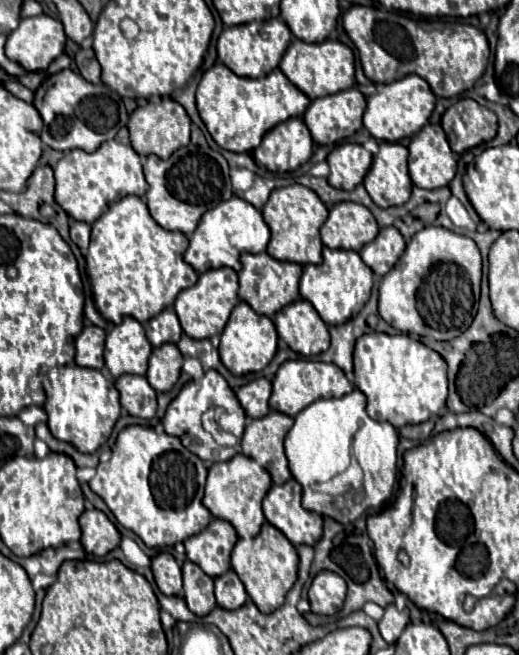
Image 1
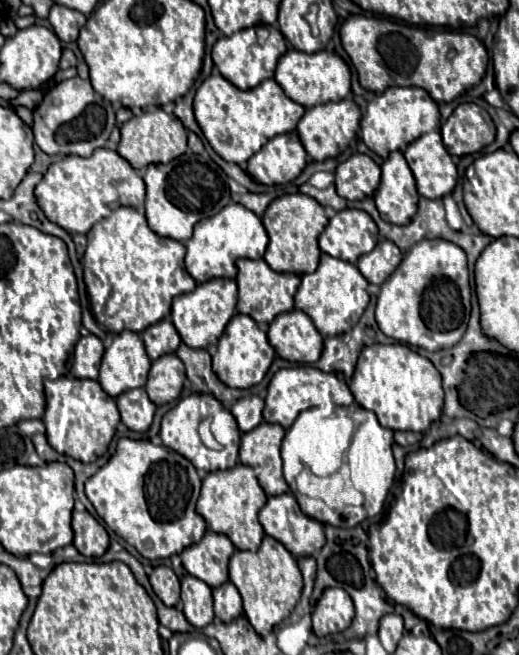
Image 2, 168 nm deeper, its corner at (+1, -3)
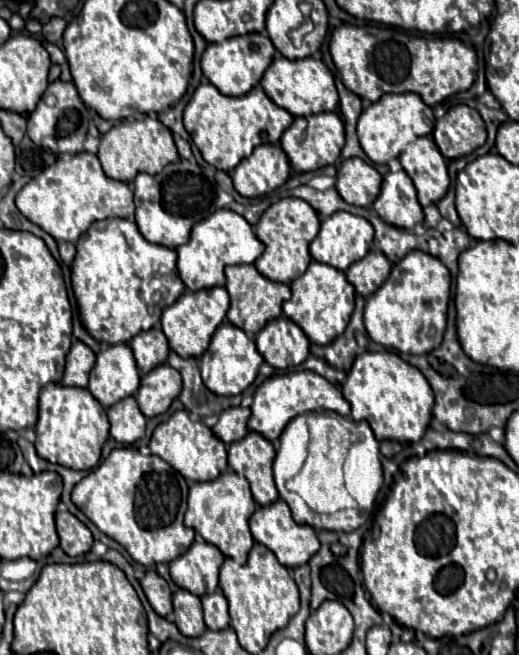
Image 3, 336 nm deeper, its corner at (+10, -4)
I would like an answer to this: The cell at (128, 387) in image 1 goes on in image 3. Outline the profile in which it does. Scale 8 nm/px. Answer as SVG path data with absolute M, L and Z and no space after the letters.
M126 397L118 401L116 405L106 409L108 421L110 421L110 435L118 443L132 445L134 441L144 437L146 431L146 417L138 409L138 403L134 397Z

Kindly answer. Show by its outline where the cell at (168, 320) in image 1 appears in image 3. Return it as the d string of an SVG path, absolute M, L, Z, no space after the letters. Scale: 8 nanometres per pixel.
M158 327L138 333L130 341L130 349L132 349L136 365L142 373L150 373L156 365L162 365L170 353L168 341L166 341L162 329L158 329Z

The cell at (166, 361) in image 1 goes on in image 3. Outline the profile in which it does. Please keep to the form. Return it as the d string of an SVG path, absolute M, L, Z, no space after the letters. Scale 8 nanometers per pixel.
M168 363L158 365L154 371L142 375L140 389L136 393L136 401L144 417L156 417L168 411L172 401L180 395L182 377Z

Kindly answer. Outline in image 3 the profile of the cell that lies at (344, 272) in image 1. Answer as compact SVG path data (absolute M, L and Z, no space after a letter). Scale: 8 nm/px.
M312 261L306 273L290 283L290 289L292 289L292 299L284 303L284 315L296 325L300 325L300 329L312 343L328 345L330 341L334 341L338 335L344 333L350 315L354 311L354 287L348 283L342 271Z

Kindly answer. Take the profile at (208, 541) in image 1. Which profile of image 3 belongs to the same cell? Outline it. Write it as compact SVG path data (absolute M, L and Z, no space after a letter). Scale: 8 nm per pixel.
M196 539L192 547L170 563L170 577L180 587L198 597L218 589L218 569L224 555L204 539Z

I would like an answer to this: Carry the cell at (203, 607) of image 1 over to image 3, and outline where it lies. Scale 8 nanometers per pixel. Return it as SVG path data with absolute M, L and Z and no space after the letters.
M178 589L174 593L174 615L176 615L176 627L186 637L198 637L206 631L204 619L202 619L202 605L200 597L192 595L190 591Z

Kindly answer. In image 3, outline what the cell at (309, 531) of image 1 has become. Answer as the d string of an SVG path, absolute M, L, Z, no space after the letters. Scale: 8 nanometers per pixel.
M278 499L276 503L272 503L268 507L258 507L254 511L254 515L250 517L250 531L252 531L254 539L260 545L268 547L278 557L278 561L288 569L296 569L296 567L308 563L310 557L320 549L320 541L318 541L314 529L310 525L298 525L290 515L290 507L282 499Z

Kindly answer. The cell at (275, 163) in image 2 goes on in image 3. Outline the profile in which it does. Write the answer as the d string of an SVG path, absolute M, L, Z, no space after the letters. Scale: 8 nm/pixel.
M260 145L234 169L234 189L242 197L260 197L290 177L290 163L280 145Z

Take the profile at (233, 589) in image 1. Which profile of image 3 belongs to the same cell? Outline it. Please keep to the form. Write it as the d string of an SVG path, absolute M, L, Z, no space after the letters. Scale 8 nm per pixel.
M214 591L212 595L204 595L202 607L204 607L204 623L208 629L220 631L220 629L226 629L230 625L228 601L222 595L222 591Z

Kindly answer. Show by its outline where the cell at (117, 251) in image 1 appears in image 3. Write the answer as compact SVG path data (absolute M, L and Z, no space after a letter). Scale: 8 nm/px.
M104 219L90 225L90 229L76 243L76 257L72 263L72 289L78 301L78 311L86 331L100 343L118 345L130 343L136 333L148 331L160 323L160 313L172 305L182 293L184 283L176 269L176 251L148 243L134 221L128 219Z

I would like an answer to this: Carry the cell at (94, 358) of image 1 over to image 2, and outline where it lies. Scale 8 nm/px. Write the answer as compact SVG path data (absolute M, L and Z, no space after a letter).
M95 334L83 336L75 346L73 376L95 380L99 374L101 356L103 356L103 342Z

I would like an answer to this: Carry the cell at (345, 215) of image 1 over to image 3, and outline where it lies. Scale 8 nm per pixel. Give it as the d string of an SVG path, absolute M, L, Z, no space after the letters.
M336 211L334 215L330 215L322 221L318 235L310 243L310 255L312 255L312 259L316 259L320 263L332 265L338 271L346 271L352 263L360 261L370 251L372 239L374 239L374 229L364 217L358 217L358 215L352 215L346 211Z

